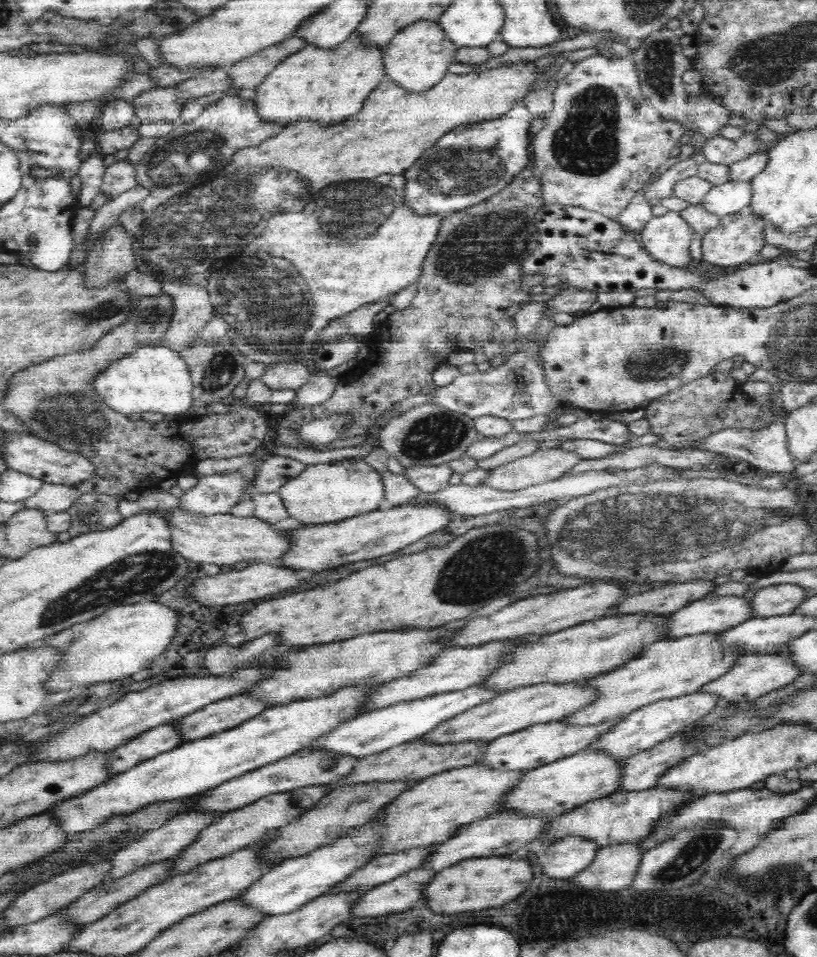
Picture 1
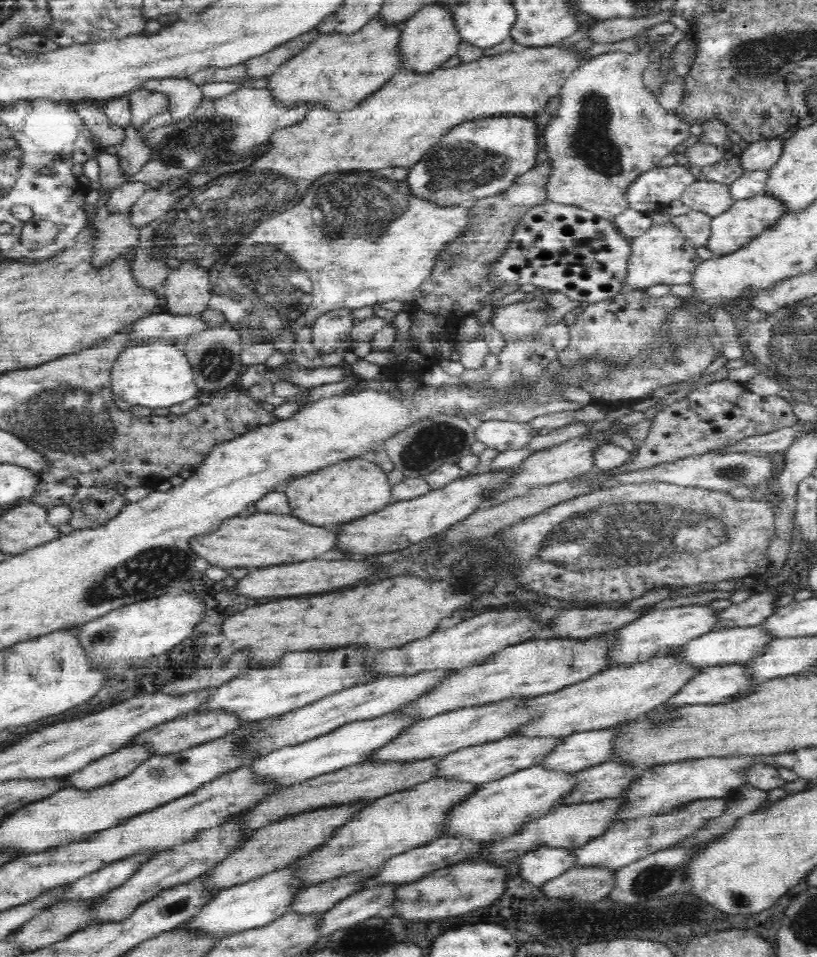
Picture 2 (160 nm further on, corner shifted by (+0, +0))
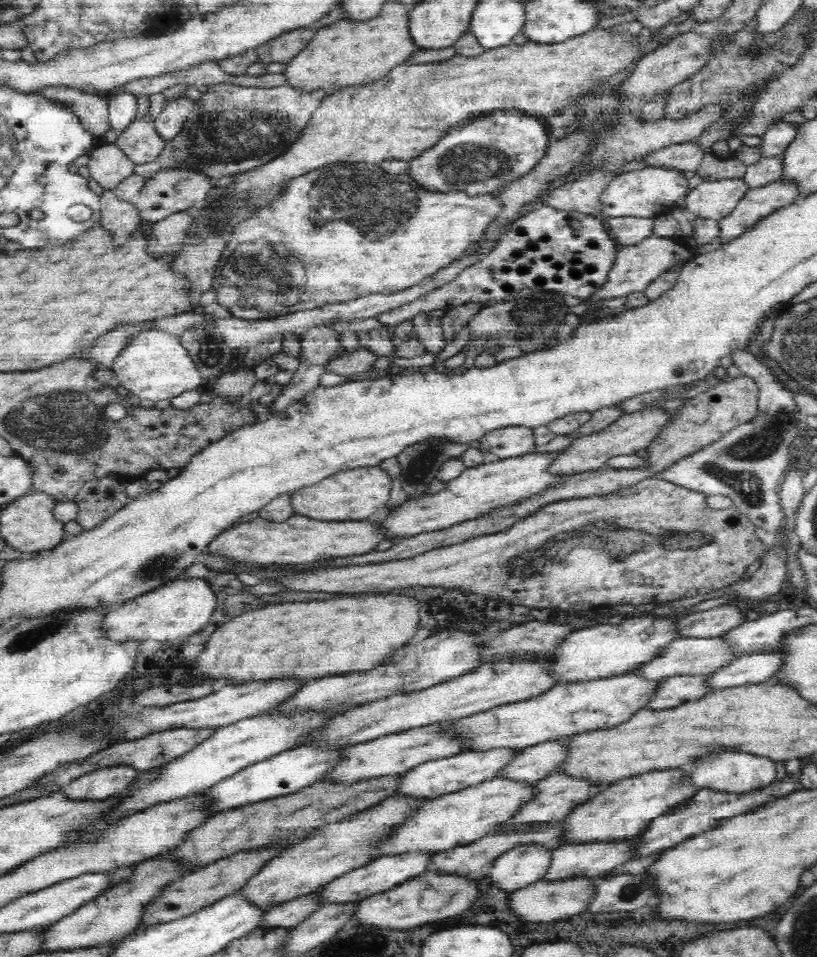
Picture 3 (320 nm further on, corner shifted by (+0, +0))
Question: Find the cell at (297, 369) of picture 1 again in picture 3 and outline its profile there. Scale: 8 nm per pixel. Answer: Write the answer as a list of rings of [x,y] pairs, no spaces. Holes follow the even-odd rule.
[[[360,346],[359,349],[351,353],[341,351],[324,367],[327,372],[334,372],[343,379],[371,369],[376,359],[377,355],[374,352]]]

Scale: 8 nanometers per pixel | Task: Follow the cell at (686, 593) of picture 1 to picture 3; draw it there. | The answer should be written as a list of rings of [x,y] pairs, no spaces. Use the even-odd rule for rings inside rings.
[[[534,620],[510,628],[497,638],[486,640],[480,658],[483,663],[488,663],[507,658],[507,655],[547,653],[558,648],[572,632],[576,632],[573,626]]]

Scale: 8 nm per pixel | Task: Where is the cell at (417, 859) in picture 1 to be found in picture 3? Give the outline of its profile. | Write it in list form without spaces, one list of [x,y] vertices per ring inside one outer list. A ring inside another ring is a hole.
[[[315,892],[281,902],[274,905],[266,913],[264,921],[261,922],[260,926],[264,928],[292,928],[300,924],[302,920],[312,916],[320,906],[321,900],[319,900],[319,894],[315,894]]]

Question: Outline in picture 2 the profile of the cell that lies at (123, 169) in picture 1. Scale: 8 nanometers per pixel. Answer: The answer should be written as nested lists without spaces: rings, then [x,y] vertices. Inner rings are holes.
[[[132,125],[125,128],[126,138],[117,146],[117,158],[127,177],[137,174],[152,159],[153,150],[147,146],[145,135]]]

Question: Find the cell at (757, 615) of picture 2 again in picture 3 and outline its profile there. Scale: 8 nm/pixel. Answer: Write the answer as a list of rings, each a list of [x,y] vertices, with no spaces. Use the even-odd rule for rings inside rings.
[[[729,603],[692,613],[682,618],[682,638],[713,638],[737,629],[744,624],[740,609]]]

